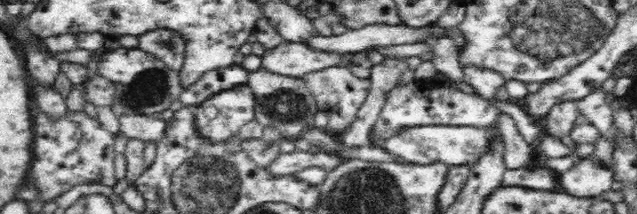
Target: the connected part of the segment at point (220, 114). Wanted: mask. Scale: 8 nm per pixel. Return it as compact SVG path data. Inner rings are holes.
M243 84L210 97L195 107L198 128L212 140L224 140L255 119L256 94Z

